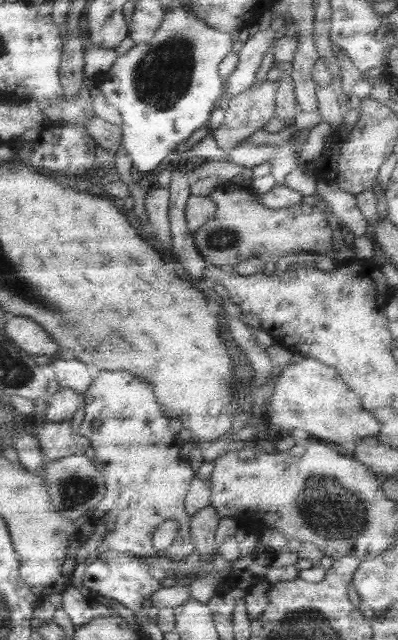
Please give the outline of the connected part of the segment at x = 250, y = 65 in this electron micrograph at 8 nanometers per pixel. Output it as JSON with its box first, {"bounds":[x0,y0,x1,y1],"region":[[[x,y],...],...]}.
{"bounds":[225,28,278,97],"region":[[[270,28],[265,31],[257,31],[245,40],[238,52],[239,61],[235,70],[225,78],[227,93],[231,97],[241,95],[256,82],[261,61],[265,53],[272,49],[271,46],[273,46],[277,37],[278,35]]]}

